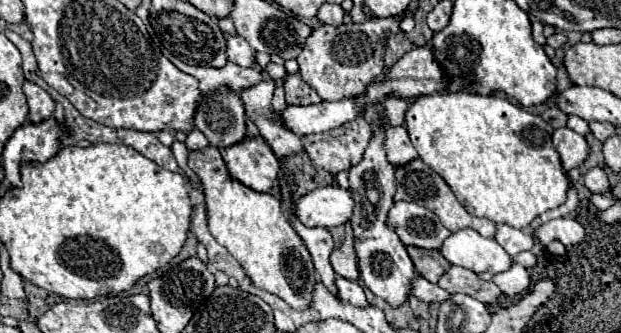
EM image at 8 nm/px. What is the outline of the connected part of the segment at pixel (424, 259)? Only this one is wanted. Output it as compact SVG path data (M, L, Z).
M408 245L406 251L408 251L408 255L410 255L410 259L412 259L414 267L416 267L416 271L418 271L424 279L428 279L430 283L436 283L438 277L440 277L444 271L448 271L448 267L450 267L450 263L448 263L448 261L442 257L442 253L436 251L436 249L420 249L420 247Z

